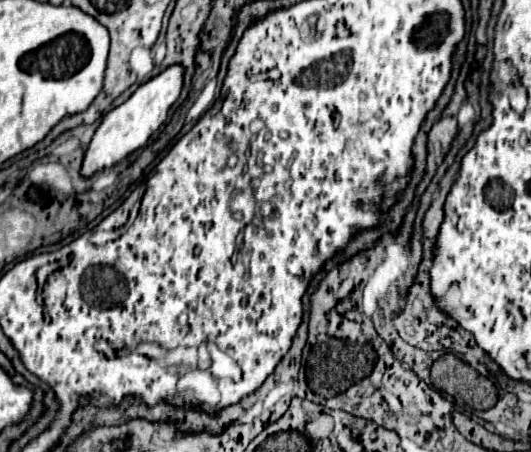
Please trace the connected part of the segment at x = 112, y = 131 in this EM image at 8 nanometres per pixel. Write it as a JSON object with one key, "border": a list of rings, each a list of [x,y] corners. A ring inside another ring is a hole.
{"border":[[[170,65],[160,75],[142,83],[122,105],[108,111],[84,153],[84,161],[80,167],[82,177],[92,177],[102,169],[114,167],[120,161],[124,161],[130,153],[144,147],[150,135],[158,131],[160,125],[166,121],[170,107],[178,101],[182,93],[182,85],[184,85],[184,65]]]}

